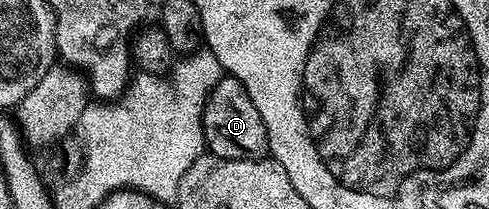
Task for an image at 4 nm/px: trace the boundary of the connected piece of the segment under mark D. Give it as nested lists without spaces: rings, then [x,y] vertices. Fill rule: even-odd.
[[[222,75],[219,83],[209,91],[209,97],[203,110],[203,130],[205,147],[212,155],[228,160],[248,160],[261,158],[269,151],[269,139],[263,118],[251,102],[251,94],[239,82],[239,78]]]

